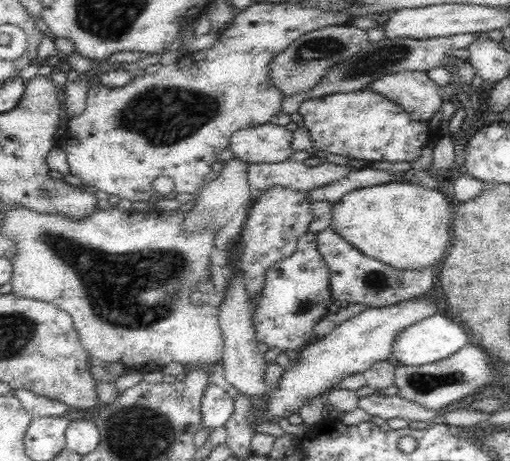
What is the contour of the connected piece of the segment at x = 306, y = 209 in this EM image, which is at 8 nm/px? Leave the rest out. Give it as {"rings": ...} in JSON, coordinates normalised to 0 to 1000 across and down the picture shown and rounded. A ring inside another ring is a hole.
{"rings":[[[533,406],[516,412],[508,427],[492,434],[480,497],[473,499],[480,534],[476,534],[475,568],[469,579],[478,597],[478,623],[494,668],[500,668],[500,657],[494,653],[504,646],[504,633],[512,633],[524,581],[535,577],[535,568],[571,555],[586,512],[602,505],[602,490],[612,469],[606,434],[594,419],[569,408]]]}

